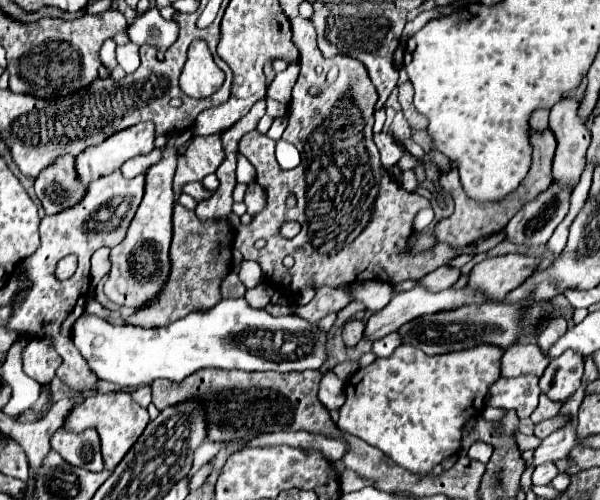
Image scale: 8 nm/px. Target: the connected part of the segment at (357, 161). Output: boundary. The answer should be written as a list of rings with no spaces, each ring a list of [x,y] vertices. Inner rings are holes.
[[[300,16],[294,18],[292,34],[294,44],[302,54],[302,72],[292,88],[288,112],[290,124],[282,134],[282,140],[292,142],[300,150],[302,162],[292,170],[282,170],[274,156],[276,142],[256,130],[244,134],[238,144],[240,154],[256,168],[256,182],[266,190],[266,208],[258,212],[250,224],[240,224],[234,248],[242,252],[244,260],[260,264],[268,284],[280,286],[290,294],[298,294],[302,288],[336,288],[340,284],[366,280],[420,280],[436,268],[448,266],[460,254],[486,252],[504,240],[506,232],[498,230],[492,236],[462,248],[438,244],[420,254],[412,254],[408,250],[408,238],[412,236],[414,218],[422,208],[430,206],[430,202],[416,192],[406,192],[380,164],[380,154],[372,140],[374,104],[378,94],[374,92],[366,66],[350,56],[324,58],[318,52],[316,30],[310,20]],[[332,64],[338,64],[340,74],[334,84],[326,84],[326,72]],[[316,66],[322,66],[324,74],[316,74]],[[310,86],[320,86],[324,94],[312,98],[308,94]],[[290,194],[296,196],[294,208],[286,208],[286,196]],[[290,220],[300,222],[300,226],[304,226],[304,234],[286,240],[280,234],[280,226]],[[258,240],[264,240],[262,248],[256,246]],[[286,256],[296,260],[292,268],[284,268],[282,258]]]

